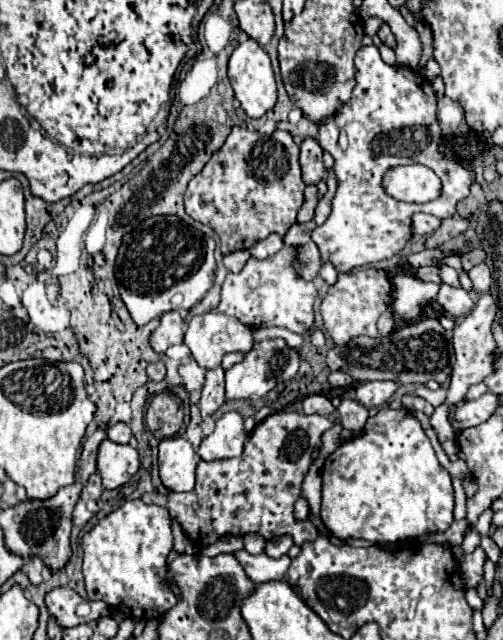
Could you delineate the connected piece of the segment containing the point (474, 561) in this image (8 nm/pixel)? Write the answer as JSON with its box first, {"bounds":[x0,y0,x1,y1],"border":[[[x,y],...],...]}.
{"bounds":[462,547,486,589],"border":[[[476,547],[472,553],[462,553],[462,581],[468,589],[478,589],[478,585],[484,581],[484,563],[486,553],[482,547]]]}

